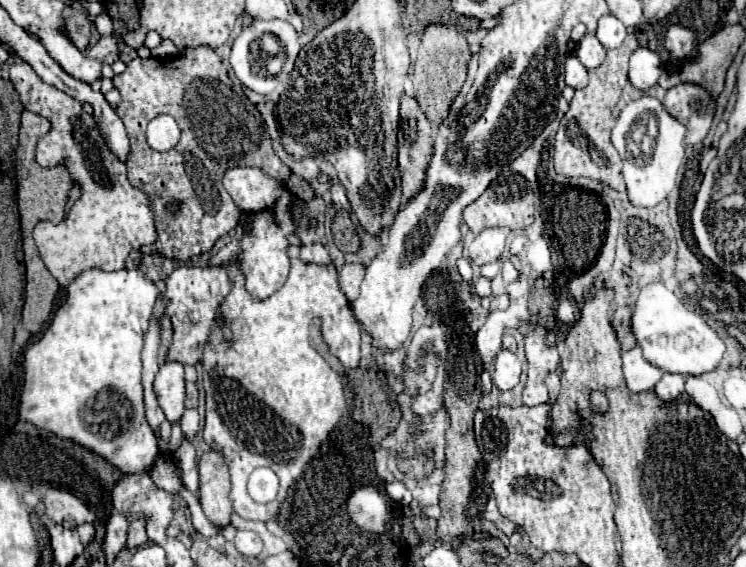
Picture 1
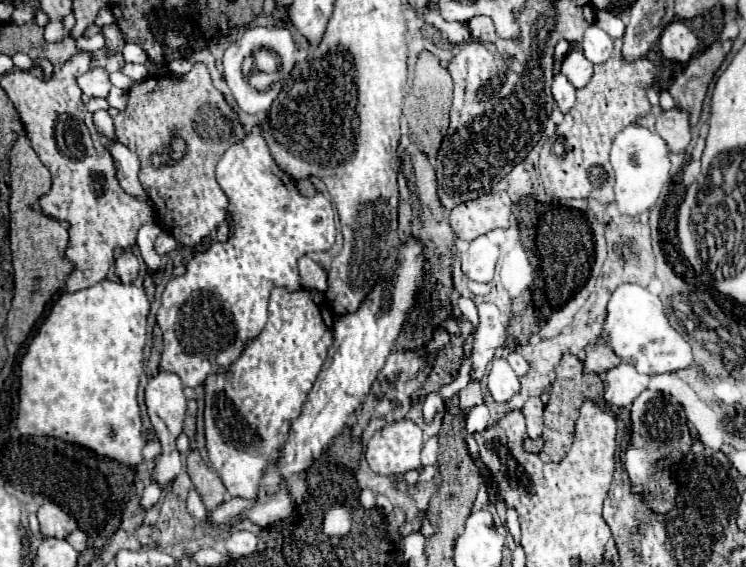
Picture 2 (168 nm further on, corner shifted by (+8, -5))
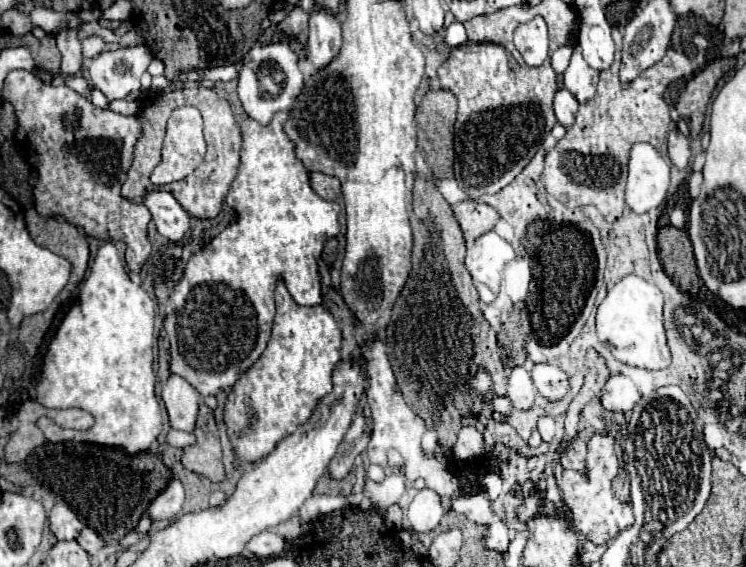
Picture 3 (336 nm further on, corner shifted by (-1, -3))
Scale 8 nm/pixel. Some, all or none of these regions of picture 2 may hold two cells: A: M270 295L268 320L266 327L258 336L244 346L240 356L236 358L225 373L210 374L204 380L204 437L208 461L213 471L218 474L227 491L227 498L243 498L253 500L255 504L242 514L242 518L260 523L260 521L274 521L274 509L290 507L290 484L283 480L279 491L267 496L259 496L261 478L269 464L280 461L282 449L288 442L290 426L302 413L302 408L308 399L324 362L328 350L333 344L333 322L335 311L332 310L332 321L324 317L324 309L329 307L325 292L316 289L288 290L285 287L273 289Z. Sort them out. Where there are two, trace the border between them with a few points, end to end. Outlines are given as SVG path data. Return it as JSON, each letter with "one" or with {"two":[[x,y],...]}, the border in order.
{"A":"one"}

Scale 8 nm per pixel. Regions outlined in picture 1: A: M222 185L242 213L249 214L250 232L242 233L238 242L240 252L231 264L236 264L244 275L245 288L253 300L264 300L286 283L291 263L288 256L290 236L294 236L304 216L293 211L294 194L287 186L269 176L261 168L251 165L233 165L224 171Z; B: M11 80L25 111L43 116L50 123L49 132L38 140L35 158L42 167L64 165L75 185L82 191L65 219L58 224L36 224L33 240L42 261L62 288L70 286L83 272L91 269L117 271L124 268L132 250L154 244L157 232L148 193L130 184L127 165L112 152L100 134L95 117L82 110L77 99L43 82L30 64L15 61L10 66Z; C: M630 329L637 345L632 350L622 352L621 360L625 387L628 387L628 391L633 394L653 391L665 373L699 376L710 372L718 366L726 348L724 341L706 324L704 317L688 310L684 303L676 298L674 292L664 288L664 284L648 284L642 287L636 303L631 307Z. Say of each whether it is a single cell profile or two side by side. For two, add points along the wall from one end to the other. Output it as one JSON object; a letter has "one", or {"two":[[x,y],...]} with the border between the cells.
{"A":"one","B":"one","C":{"two":[[637,344],[642,355],[664,373]]}}

